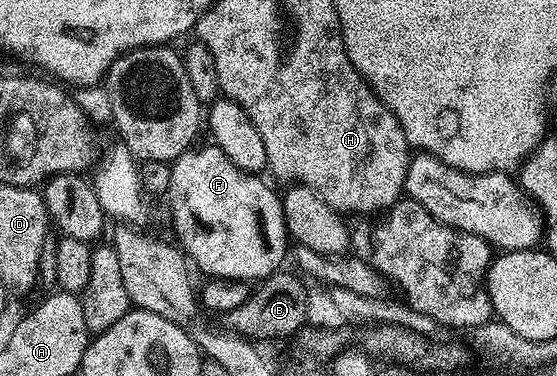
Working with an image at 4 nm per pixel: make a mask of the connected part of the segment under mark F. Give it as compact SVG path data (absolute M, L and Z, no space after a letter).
M194 146L178 160L172 161L167 199L173 211L173 220L177 223L176 243L191 261L192 267L206 272L206 277L260 282L284 265L281 263L285 260L285 251L291 248L281 196L273 193L272 186L264 184L260 175L239 170L239 166L235 166L223 150L208 147Z

